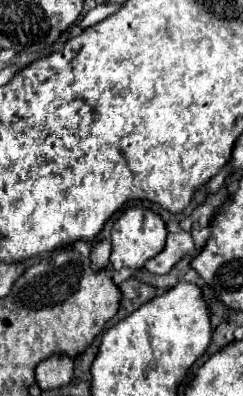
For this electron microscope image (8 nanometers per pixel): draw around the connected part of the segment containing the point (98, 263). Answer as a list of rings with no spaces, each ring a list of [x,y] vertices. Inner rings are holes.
[[[104,240],[104,242],[98,242],[92,252],[90,252],[90,262],[92,262],[92,270],[100,270],[100,268],[106,268],[110,262],[110,242]]]

